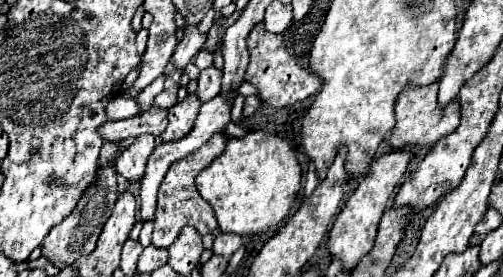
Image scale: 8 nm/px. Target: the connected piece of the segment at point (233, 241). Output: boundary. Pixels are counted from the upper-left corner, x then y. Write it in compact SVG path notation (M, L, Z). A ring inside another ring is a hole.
M216 231L216 241L214 241L214 247L212 247L212 253L222 255L222 257L232 257L234 251L238 251L242 245L244 245L242 237L226 235L226 233Z

